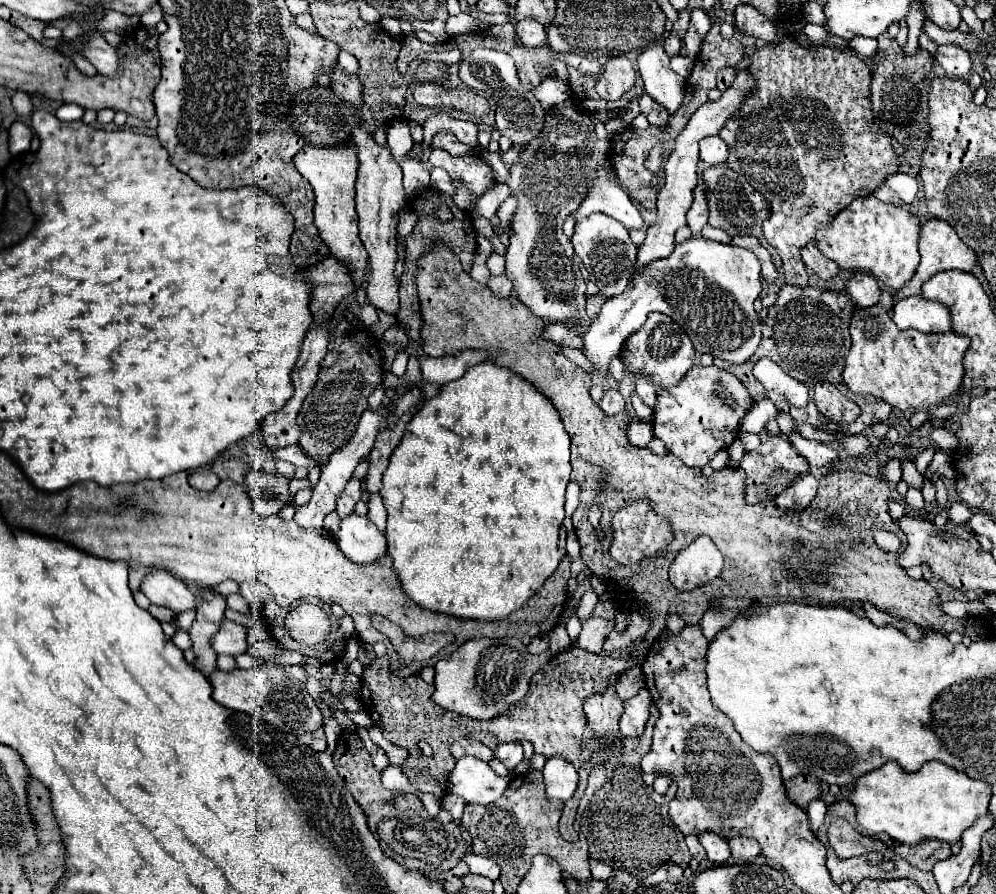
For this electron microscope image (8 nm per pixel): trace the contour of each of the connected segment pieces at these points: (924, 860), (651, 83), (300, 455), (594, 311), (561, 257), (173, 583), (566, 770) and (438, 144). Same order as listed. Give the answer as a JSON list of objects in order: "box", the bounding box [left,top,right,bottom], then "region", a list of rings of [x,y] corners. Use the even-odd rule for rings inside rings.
[{"box":[895,840,951,872],"region":[[[921,840],[921,844],[913,844],[913,848],[909,848],[907,844],[897,844],[895,852],[911,866],[931,872],[935,862],[951,856],[951,846],[943,840]]]},{"box":[637,32,686,114],"region":[[[667,32],[663,34],[663,40],[653,42],[637,58],[637,68],[643,78],[645,92],[657,100],[657,104],[669,110],[669,114],[675,114],[685,96],[686,80],[669,68],[669,56],[663,50],[665,38]]]},{"box":[273,444,317,468],"region":[[[299,444],[273,450],[273,456],[275,456],[275,458],[281,458],[281,460],[285,460],[285,462],[291,462],[291,464],[297,466],[297,468],[299,468],[299,466],[303,466],[303,468],[317,468],[317,462],[315,462],[311,456],[307,456],[307,454],[301,450]]]},{"box":[587,293,607,320],"region":[[[598,293],[597,296],[587,296],[587,314],[591,316],[591,320],[598,315],[606,300],[607,298],[600,293]]]},{"box":[505,100,613,334],"region":[[[573,100],[559,102],[545,110],[545,124],[543,130],[535,140],[525,144],[525,148],[519,148],[519,160],[509,166],[509,176],[505,184],[511,190],[511,196],[517,198],[517,208],[513,212],[511,222],[511,244],[505,254],[505,268],[507,278],[515,286],[517,298],[539,318],[555,320],[565,324],[571,330],[577,330],[583,334],[591,320],[585,314],[585,280],[581,276],[579,266],[575,264],[575,252],[571,240],[563,234],[563,222],[569,214],[573,214],[583,198],[587,196],[589,186],[597,178],[597,170],[607,168],[613,172],[613,164],[609,164],[609,140],[597,140],[595,136],[595,124],[591,120],[591,114],[583,108],[577,108]]]},{"box":[141,572,195,612],"region":[[[151,572],[141,584],[141,592],[151,600],[151,604],[167,606],[173,612],[185,612],[195,608],[193,592],[187,588],[185,582],[177,580],[169,572]]]},{"box":[543,756,579,802],"region":[[[553,756],[545,762],[543,780],[547,786],[547,798],[561,800],[561,802],[567,802],[573,796],[579,782],[577,770],[573,768],[573,764],[569,764],[561,756]]]},{"box":[431,132,473,156],"region":[[[437,132],[431,140],[431,148],[441,148],[441,150],[449,152],[451,156],[461,156],[461,154],[471,154],[473,152],[467,144],[459,142],[451,132]]]}]

